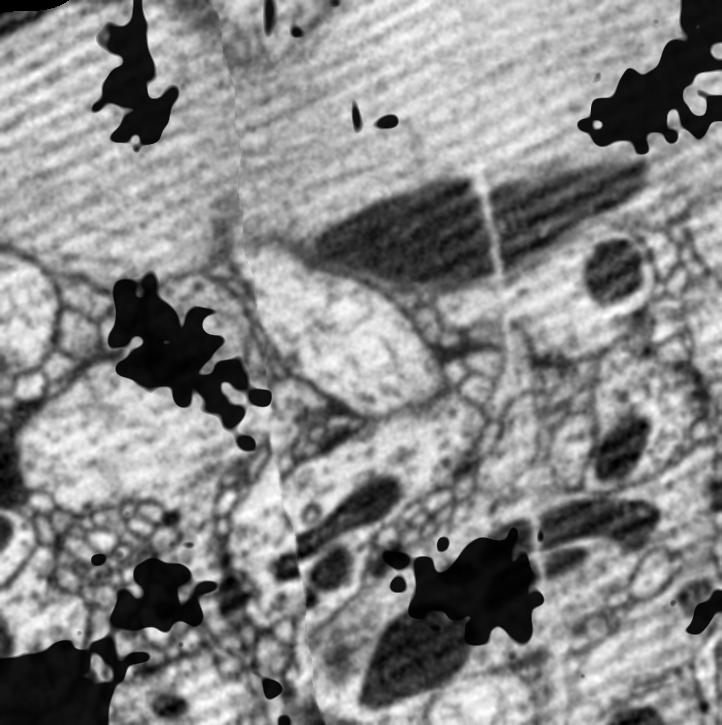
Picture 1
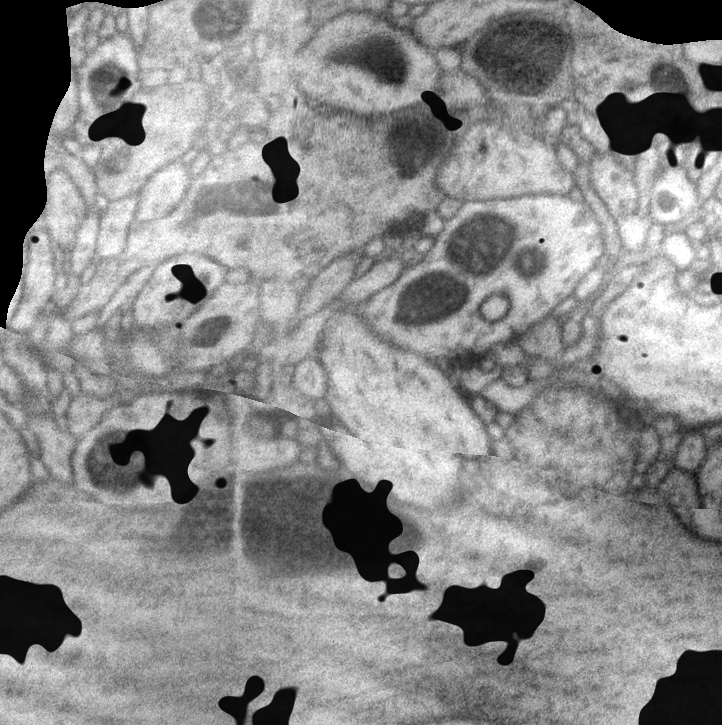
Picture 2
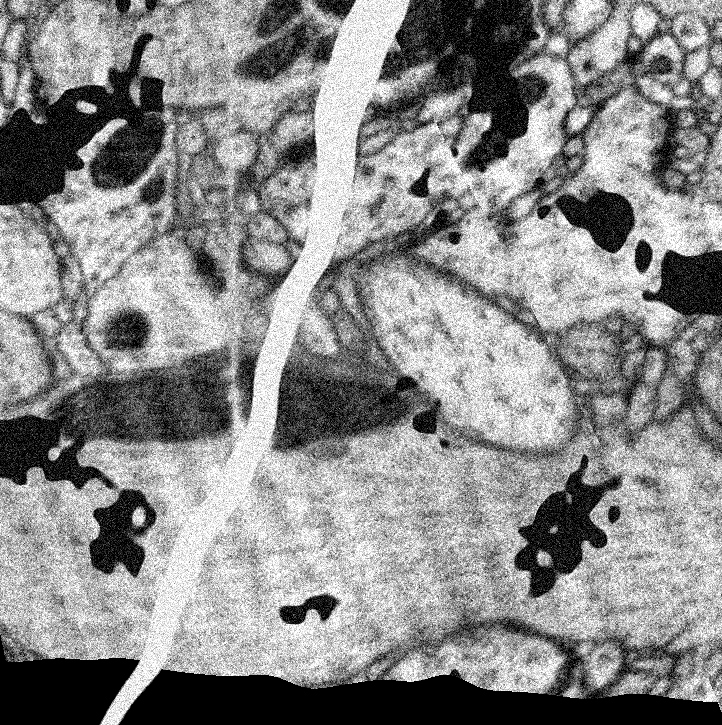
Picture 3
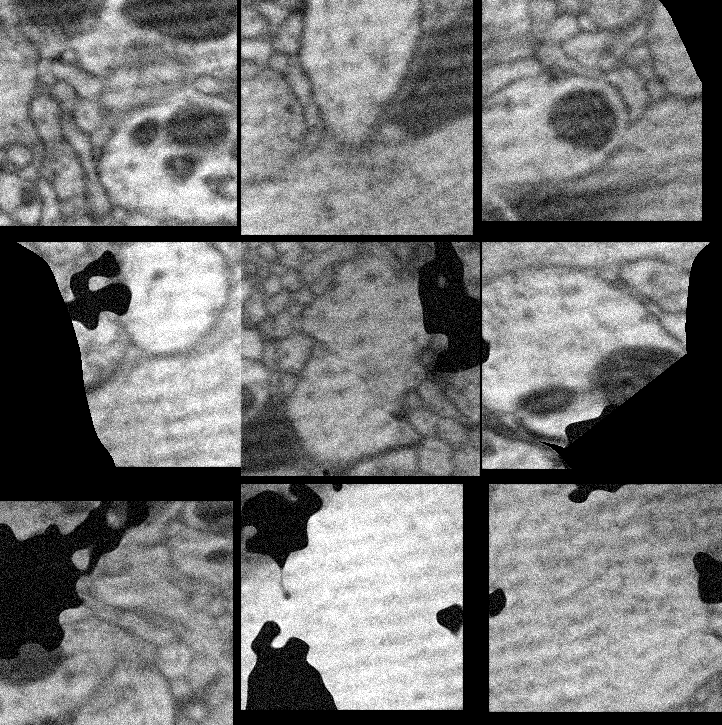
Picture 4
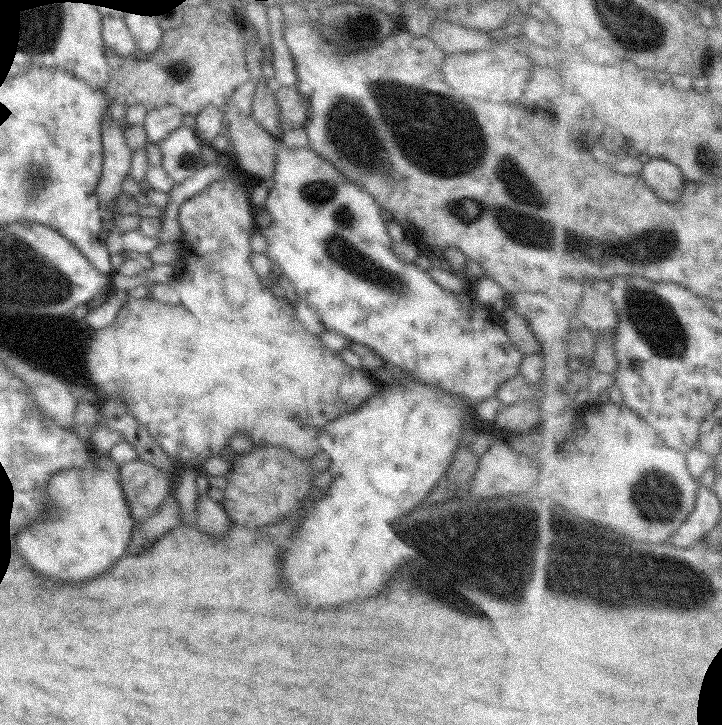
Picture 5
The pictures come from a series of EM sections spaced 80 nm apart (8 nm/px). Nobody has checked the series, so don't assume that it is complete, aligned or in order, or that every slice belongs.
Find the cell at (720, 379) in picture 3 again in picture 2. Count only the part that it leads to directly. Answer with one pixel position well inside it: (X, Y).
(691, 454)

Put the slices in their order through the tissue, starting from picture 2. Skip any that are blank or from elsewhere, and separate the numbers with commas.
2, 4, 1, 5, 3

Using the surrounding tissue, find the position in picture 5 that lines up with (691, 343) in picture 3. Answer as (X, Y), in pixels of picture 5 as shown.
(166, 468)

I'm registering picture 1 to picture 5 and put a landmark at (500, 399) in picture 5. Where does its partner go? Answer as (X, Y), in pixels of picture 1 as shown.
(462, 379)

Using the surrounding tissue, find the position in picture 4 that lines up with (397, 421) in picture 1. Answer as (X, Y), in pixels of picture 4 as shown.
(97, 698)

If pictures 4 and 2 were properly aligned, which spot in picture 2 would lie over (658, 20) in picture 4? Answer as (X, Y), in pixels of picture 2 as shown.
(3, 430)

